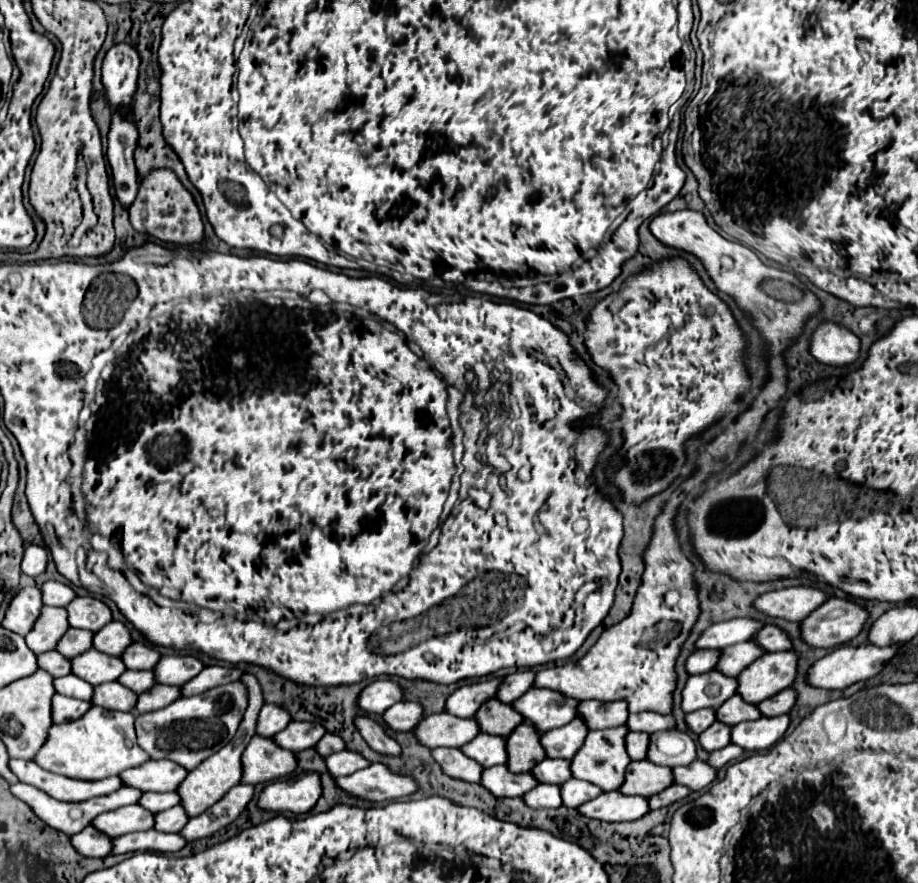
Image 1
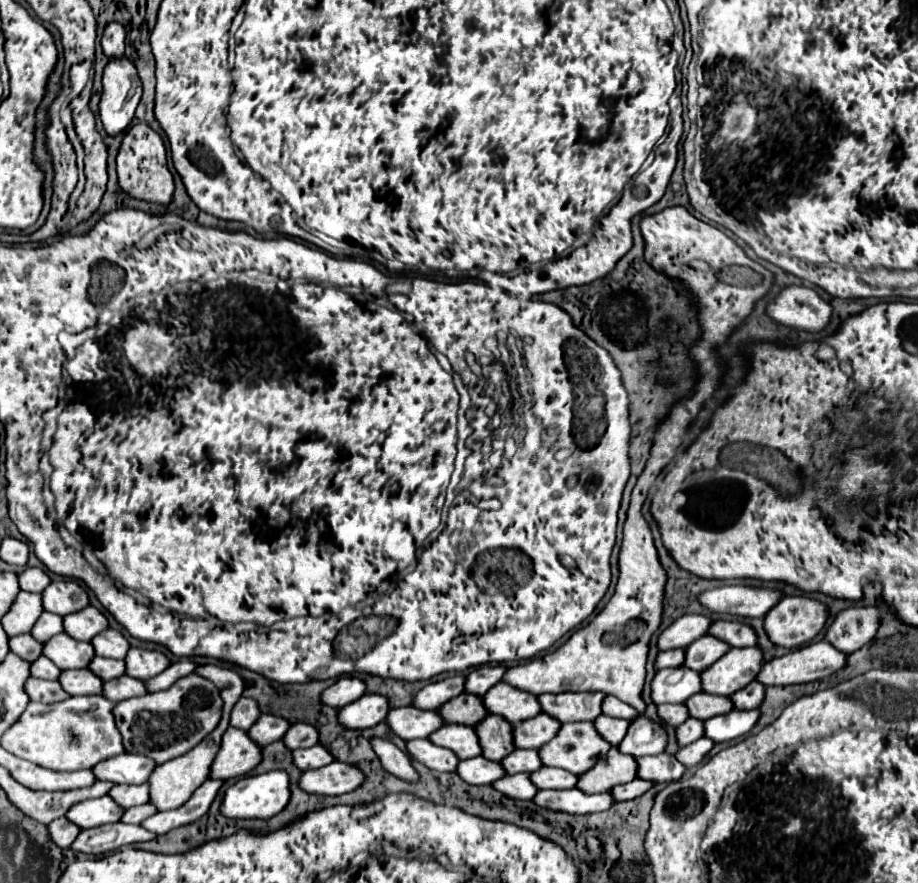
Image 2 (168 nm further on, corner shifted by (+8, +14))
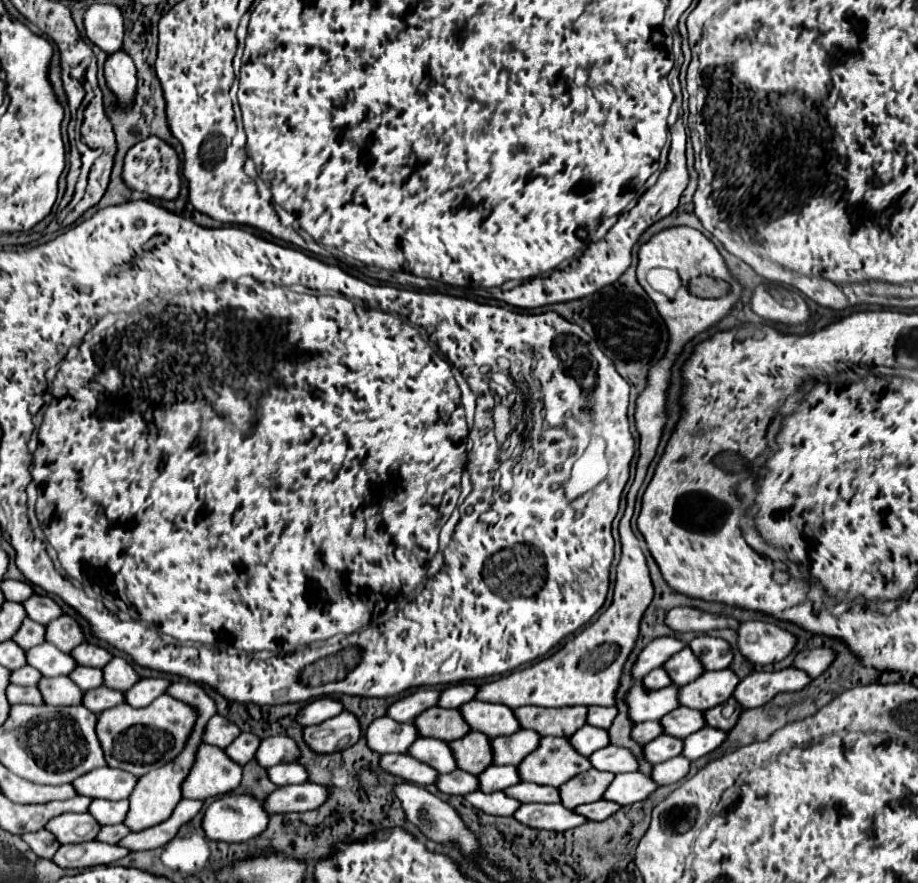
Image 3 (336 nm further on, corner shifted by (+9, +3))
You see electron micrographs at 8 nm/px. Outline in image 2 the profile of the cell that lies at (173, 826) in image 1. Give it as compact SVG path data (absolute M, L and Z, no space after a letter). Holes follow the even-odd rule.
M144 804L144 806L134 806L132 810L126 810L120 818L120 822L124 824L140 824L144 818L156 814L156 808L152 804Z

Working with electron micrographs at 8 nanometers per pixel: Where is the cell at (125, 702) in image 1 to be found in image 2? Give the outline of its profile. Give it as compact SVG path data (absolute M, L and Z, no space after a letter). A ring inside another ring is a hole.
M88 668L80 670L62 670L58 676L58 682L64 692L70 696L88 696L88 694L100 694L102 680L96 678Z

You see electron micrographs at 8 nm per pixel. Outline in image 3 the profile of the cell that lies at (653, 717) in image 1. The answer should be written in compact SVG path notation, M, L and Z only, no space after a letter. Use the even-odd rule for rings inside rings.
M589 707L589 715L587 715L587 723L593 727L601 727L601 729L609 729L613 719L617 717L617 709L615 707Z

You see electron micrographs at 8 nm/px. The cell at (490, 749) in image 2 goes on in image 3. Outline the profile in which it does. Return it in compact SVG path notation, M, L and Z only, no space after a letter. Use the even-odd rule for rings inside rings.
M479 731L467 733L467 737L461 737L457 741L449 743L453 749L453 755L459 763L459 769L481 775L489 765L493 765L493 753L491 753L491 743L487 735Z

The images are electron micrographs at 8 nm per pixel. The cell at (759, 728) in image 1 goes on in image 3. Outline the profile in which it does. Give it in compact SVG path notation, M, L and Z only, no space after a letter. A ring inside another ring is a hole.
M705 727L697 733L693 733L691 737L685 739L685 749L683 749L683 755L691 761L715 751L719 745L723 745L723 741L727 739L727 731L723 729L711 729L711 727Z

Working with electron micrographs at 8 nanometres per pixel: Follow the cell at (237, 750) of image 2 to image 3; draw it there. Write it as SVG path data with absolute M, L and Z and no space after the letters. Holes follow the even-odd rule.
M203 743L197 761L183 783L185 799L209 799L235 791L241 783L243 767L227 757L225 749Z

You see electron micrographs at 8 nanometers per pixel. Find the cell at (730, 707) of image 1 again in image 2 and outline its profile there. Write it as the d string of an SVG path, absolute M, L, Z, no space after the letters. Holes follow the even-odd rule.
M692 694L692 698L688 698L686 702L688 708L688 716L696 718L696 720L708 720L712 716L718 714L728 714L732 710L732 702L726 696L714 696L714 694Z

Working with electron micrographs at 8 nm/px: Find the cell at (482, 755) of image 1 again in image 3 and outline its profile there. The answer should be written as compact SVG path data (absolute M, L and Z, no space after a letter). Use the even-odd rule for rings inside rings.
M419 737L411 749L409 755L417 757L419 761L431 765L439 773L451 773L457 769L455 755L451 753L451 747L447 741L439 741L433 737Z

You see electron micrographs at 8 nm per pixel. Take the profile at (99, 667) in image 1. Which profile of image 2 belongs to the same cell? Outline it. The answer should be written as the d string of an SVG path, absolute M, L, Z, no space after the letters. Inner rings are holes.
M56 634L42 644L42 654L50 658L60 670L68 670L86 668L94 656L94 650L88 642L76 642L74 638L68 638L68 634Z

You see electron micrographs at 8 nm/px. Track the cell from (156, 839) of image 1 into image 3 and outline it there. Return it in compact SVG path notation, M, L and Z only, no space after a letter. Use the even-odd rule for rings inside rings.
M87 841L83 845L61 845L61 849L55 853L53 861L61 867L95 867L95 865L107 865L113 863L125 855L129 855L129 849L123 849L121 845L107 845L103 841Z

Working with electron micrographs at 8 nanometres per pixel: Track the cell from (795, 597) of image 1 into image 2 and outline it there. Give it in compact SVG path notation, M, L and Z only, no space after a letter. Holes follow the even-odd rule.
M722 586L698 594L698 602L714 614L732 614L742 618L762 618L782 598L772 588Z

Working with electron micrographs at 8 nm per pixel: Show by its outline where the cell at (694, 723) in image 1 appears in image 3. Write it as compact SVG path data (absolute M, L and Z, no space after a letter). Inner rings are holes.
M645 721L645 723L637 723L631 731L631 737L637 743L649 743L653 739L657 739L659 735L663 735L663 725L659 721Z

